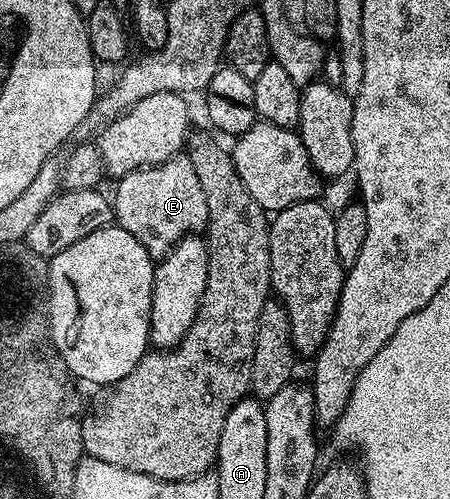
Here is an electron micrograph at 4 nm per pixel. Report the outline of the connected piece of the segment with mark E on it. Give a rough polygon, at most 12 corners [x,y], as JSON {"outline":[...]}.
{"outline":[[187,154],[115,183],[115,222],[153,261],[207,228]]}

